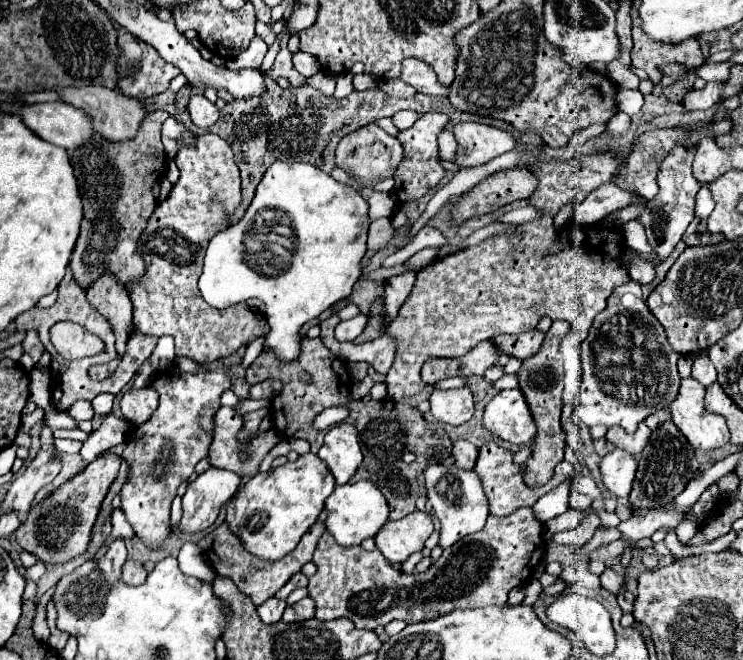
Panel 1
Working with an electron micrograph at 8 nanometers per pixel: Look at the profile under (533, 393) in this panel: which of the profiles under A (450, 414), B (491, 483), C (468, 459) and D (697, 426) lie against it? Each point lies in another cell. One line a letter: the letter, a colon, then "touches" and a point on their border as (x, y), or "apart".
A: apart
B: touches (522, 477)
C: apart
D: apart

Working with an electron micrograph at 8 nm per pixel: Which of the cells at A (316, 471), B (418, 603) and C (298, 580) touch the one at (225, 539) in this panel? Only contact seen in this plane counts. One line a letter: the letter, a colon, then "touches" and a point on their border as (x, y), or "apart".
A: touches (261, 557)
B: touches (316, 545)
C: touches (287, 581)

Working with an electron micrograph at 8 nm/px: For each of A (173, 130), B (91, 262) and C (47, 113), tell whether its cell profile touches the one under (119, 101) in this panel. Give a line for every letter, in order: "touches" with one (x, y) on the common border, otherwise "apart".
A: apart
B: touches (121, 140)
C: touches (82, 112)

